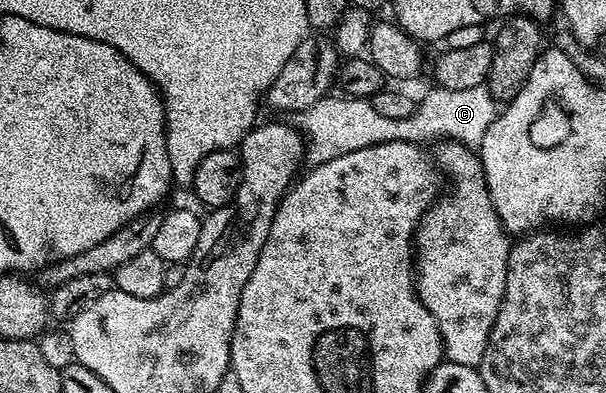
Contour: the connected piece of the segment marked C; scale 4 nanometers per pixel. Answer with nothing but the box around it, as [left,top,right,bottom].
[301,84,496,162]

